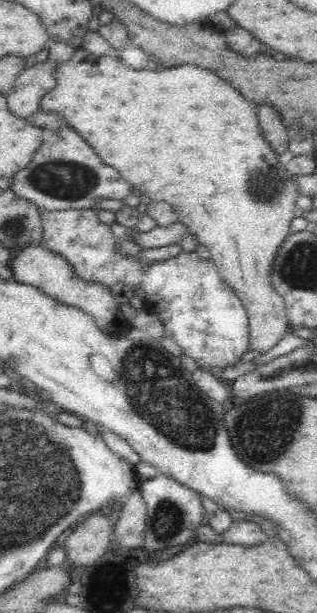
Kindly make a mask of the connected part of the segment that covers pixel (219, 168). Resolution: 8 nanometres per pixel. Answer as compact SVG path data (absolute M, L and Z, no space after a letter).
M82 50L75 53L73 59L60 63L55 67L53 76L55 76L55 87L51 88L41 99L39 99L38 111L51 112L63 116L66 120L65 126L75 129L93 149L95 153L101 157L101 161L105 165L111 165L119 171L125 181L129 181L135 192L147 195L152 201L157 203L167 203L176 213L180 223L185 224L188 229L196 236L199 243L204 244L209 250L209 259L216 265L217 271L225 280L228 286L237 294L241 304L245 307L247 320L249 320L249 349L247 351L257 351L259 355L265 353L269 349L275 347L285 331L290 327L286 307L281 295L277 294L277 290L271 286L271 261L275 257L275 251L283 239L290 233L289 225L294 217L296 217L296 201L298 198L298 185L293 180L294 175L287 172L286 167L279 162L279 156L273 153L273 149L269 147L267 141L263 141L263 133L257 125L257 115L255 115L255 105L247 99L243 99L235 87L231 87L229 83L225 83L223 79L219 79L220 75L213 71L208 65L202 64L186 64L181 63L173 68L161 66L157 71L149 71L149 69L141 69L135 71L131 67L121 63L116 54L110 56L96 56L89 51Z

